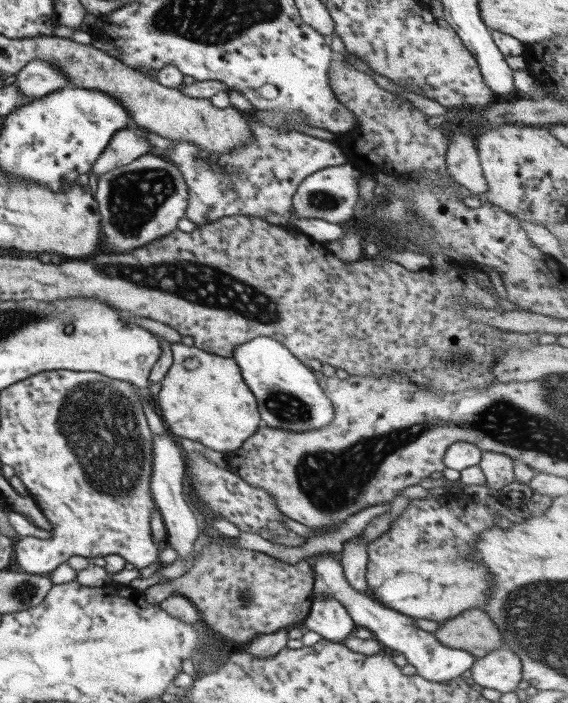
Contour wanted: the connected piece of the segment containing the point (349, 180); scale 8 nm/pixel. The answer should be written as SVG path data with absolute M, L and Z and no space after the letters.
M346 162L338 166L327 166L305 178L293 196L292 209L299 219L319 218L332 224L344 225L353 215L353 208L360 197L358 178L363 171Z

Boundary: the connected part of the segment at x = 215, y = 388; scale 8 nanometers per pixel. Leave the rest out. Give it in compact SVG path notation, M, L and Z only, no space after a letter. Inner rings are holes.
M171 343L173 354L172 366L168 369L165 377L161 380L162 387L156 398L160 417L170 433L176 440L186 438L206 446L215 452L228 454L240 449L246 439L256 433L258 427L263 425L257 400L244 382L240 367L230 357L221 357L217 354L210 354L196 348L195 345L187 346L183 343Z

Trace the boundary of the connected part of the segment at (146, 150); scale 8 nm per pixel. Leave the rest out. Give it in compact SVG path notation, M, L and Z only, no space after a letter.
M136 125L126 127L114 133L104 152L95 160L92 172L99 177L141 156L149 156L152 152L147 129Z

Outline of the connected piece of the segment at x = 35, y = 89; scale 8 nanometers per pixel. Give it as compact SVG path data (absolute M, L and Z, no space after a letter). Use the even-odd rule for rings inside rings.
M36 59L30 61L17 72L16 82L20 94L32 100L70 87L71 82L65 72L50 61Z

